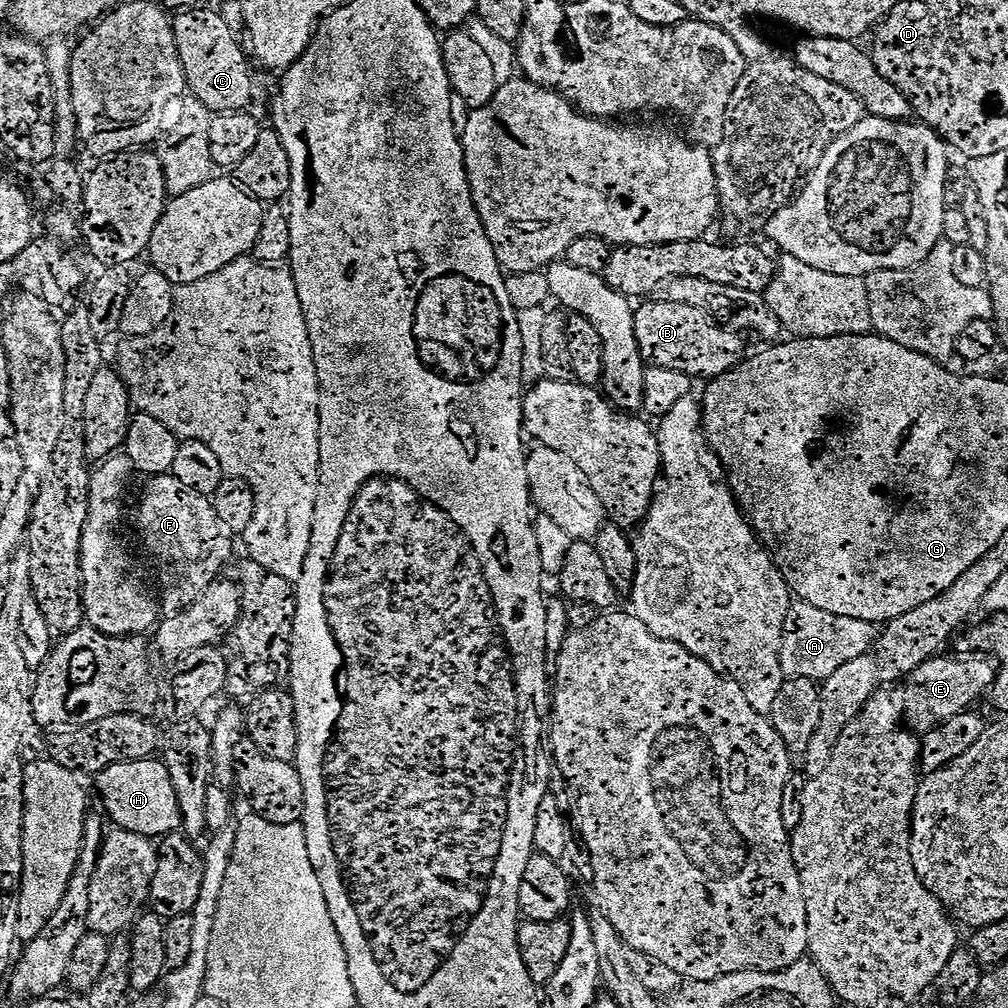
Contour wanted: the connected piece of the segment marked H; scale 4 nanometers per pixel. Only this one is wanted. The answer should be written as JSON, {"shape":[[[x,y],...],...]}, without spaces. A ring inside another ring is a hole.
{"shape":[[[163,759],[131,760],[125,764],[115,764],[99,773],[95,780],[100,787],[100,796],[104,799],[104,808],[115,827],[149,838],[173,835],[181,827],[174,782],[170,782],[168,767],[164,765]]]}

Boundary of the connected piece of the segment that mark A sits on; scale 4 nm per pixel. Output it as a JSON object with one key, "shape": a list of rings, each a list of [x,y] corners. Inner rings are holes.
{"shape":[[[796,602],[786,614],[786,626],[780,651],[782,670],[789,680],[822,682],[830,678],[830,674],[842,670],[842,666],[846,666],[848,662],[854,662],[854,658],[869,655],[877,639],[877,625],[838,618],[809,604]]]}

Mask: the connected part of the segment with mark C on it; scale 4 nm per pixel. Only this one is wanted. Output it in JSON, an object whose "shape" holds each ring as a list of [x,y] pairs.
{"shape":[[[208,6],[192,8],[189,12],[179,13],[172,20],[174,38],[184,71],[184,83],[191,99],[202,102],[202,106],[209,108],[213,114],[217,112],[243,112],[249,107],[248,103],[252,100],[252,72],[248,69],[250,56],[245,45],[243,48],[236,41],[239,40],[237,33],[232,32],[230,26],[226,26],[226,22],[220,16],[219,11],[212,9],[211,12],[210,8]]]}

